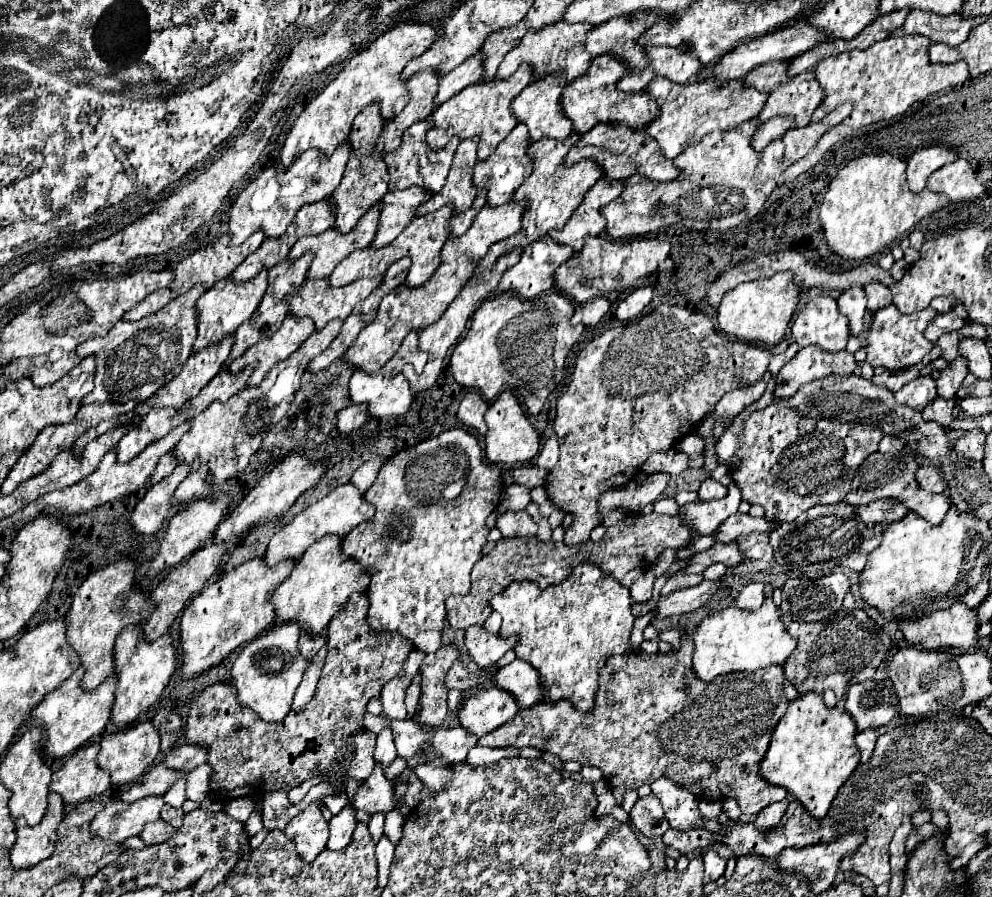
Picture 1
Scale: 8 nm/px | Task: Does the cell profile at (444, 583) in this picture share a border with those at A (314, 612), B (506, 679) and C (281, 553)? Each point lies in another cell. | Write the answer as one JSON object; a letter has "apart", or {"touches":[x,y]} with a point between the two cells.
{"A":{"touches":[357,562]},"B":"apart","C":{"touches":[367,519]}}

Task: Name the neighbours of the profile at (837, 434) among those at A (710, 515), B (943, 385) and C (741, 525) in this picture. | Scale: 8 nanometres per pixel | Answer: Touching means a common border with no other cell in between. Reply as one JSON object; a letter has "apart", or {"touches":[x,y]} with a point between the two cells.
{"A":{"touches":[740,489]},"B":"apart","C":{"touches":[773,518]}}

